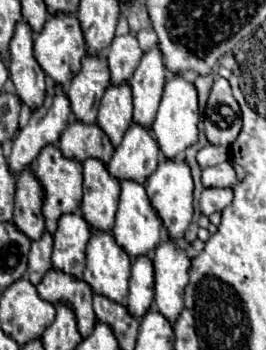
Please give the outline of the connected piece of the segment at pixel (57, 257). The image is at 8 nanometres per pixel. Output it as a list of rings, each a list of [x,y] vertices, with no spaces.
[[[80,211],[62,215],[54,233],[52,269],[62,271],[74,279],[82,279],[86,265],[86,245],[90,239],[90,227],[82,219]]]

